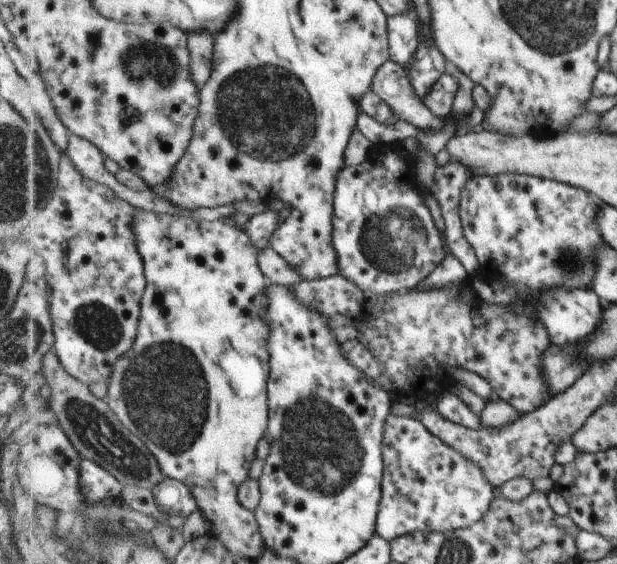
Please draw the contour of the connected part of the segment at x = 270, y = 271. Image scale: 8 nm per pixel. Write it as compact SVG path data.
M270 246L261 251L259 264L261 265L262 273L268 278L270 284L294 287L304 280L301 273L297 272L284 257Z

